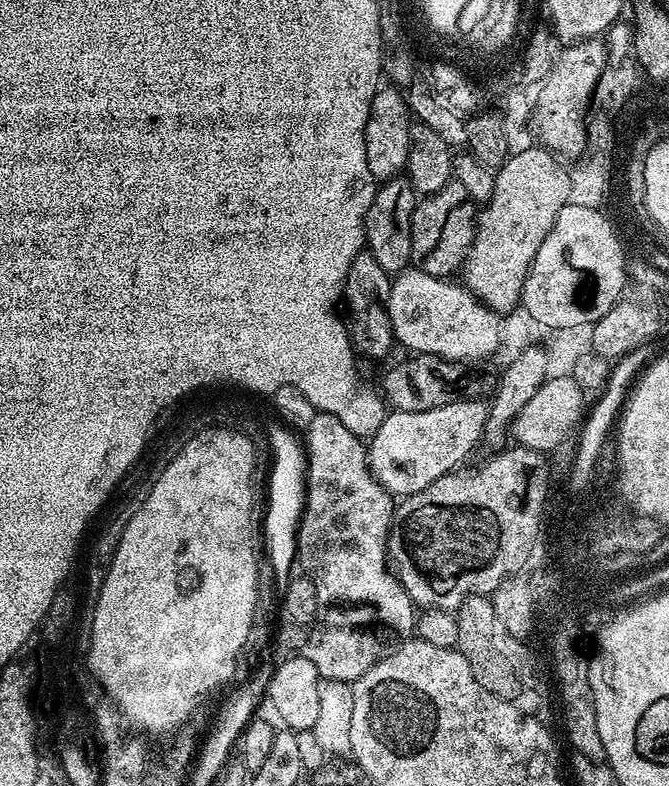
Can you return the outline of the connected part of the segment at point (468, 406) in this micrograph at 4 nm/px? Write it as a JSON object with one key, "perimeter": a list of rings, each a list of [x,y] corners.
{"perimeter":[[[478,399],[455,400],[446,406],[421,412],[389,411],[382,426],[378,426],[366,444],[368,465],[372,467],[376,481],[396,498],[426,490],[430,482],[459,469],[467,461],[464,459],[471,454],[472,447],[481,443],[488,410],[489,405]]]}

